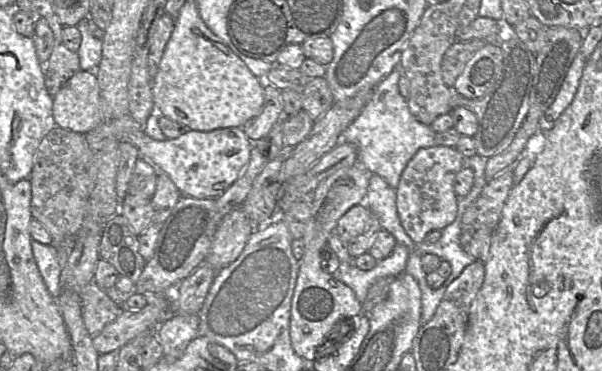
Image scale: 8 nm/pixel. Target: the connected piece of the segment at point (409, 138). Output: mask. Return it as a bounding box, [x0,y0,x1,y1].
[340,67,436,190]

